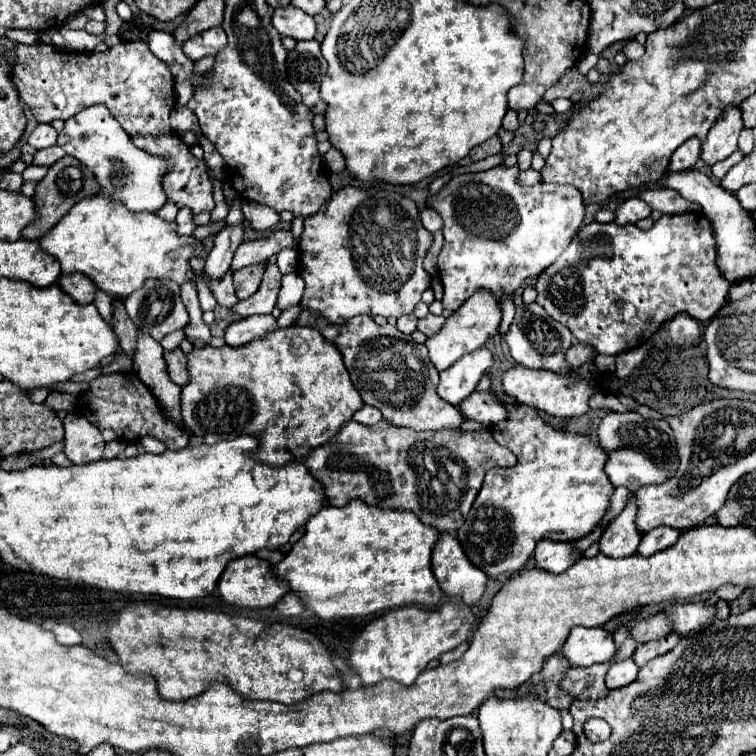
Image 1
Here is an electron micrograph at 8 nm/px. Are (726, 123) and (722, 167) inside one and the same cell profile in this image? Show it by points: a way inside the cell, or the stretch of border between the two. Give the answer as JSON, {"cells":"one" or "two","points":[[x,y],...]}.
{"cells":"two","points":[[712,167],[713,164],[716,164],[721,160],[725,160],[725,158],[728,158],[731,154],[733,154],[733,152],[736,152],[738,149]]}

